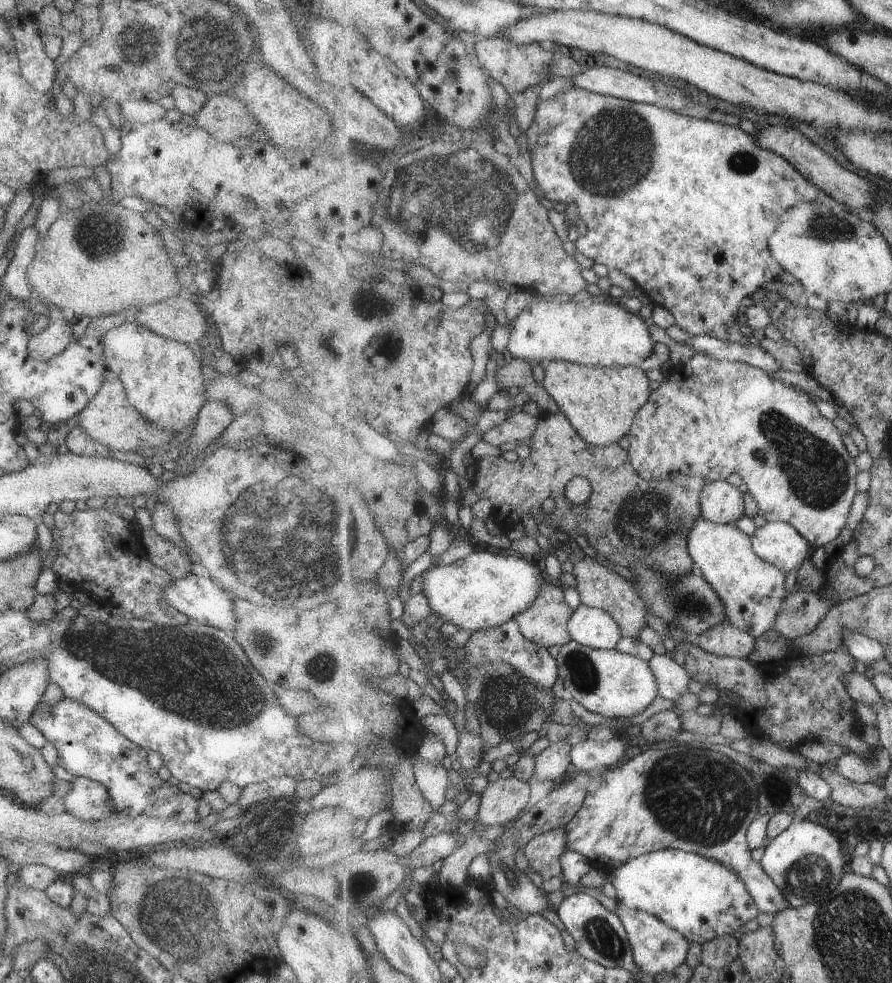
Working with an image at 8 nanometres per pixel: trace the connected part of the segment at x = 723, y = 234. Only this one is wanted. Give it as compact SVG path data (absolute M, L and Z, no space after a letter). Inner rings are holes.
M570 86L558 92L551 98L540 99L537 102L535 116L527 130L528 153L531 156L533 173L545 198L558 201L567 206L575 204L578 216L587 226L587 232L573 244L580 252L595 263L603 264L609 270L619 269L626 273L639 286L653 305L668 308L676 316L676 323L691 335L707 335L719 340L748 344L745 334L738 326L737 313L742 310L741 300L750 298L755 290L762 288L766 282L775 280L776 276L785 270L773 258L769 248L769 236L779 228L781 214L799 202L819 202L827 192L817 188L811 180L807 180L802 172L784 157L770 150L765 150L757 144L750 134L739 126L727 125L709 120L691 117L688 113L675 112L657 105L633 102L605 94L597 94Z

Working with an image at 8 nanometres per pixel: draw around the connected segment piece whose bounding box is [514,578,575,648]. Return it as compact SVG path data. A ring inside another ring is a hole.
M548 578L548 581L541 586L541 592L535 598L533 606L529 606L525 612L519 612L514 619L520 624L521 632L524 633L527 640L532 640L545 648L562 647L574 640L568 625L574 610L565 600L564 587Z

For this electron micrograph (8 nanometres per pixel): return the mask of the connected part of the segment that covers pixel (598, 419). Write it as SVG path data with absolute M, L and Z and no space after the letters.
M557 360L546 362L544 374L543 384L547 388L547 392L555 398L562 412L571 420L573 427L586 441L601 447L619 442L623 436L629 435L636 420L637 411L648 403L653 391L653 384L649 380L649 376L643 369L634 366L593 367Z

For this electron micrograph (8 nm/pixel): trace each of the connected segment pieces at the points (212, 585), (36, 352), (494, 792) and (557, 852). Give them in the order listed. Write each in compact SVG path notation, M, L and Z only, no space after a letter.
M192 573L187 574L185 578L172 579L163 590L161 598L173 606L177 612L184 614L187 618L219 628L219 630L231 630L235 628L235 616L233 616L233 604L229 600L229 593L226 592L220 584L217 584L211 578L198 577Z
M68 315L51 318L49 326L45 326L39 334L31 335L27 342L29 358L33 360L49 360L61 354L73 340Z
M495 777L489 788L481 795L477 818L481 826L507 825L523 814L531 800L531 784L511 778Z
M567 828L551 829L539 836L535 836L527 846L524 854L528 860L529 866L543 878L544 881L555 876L563 876L561 868L561 854L569 851L567 848Z

